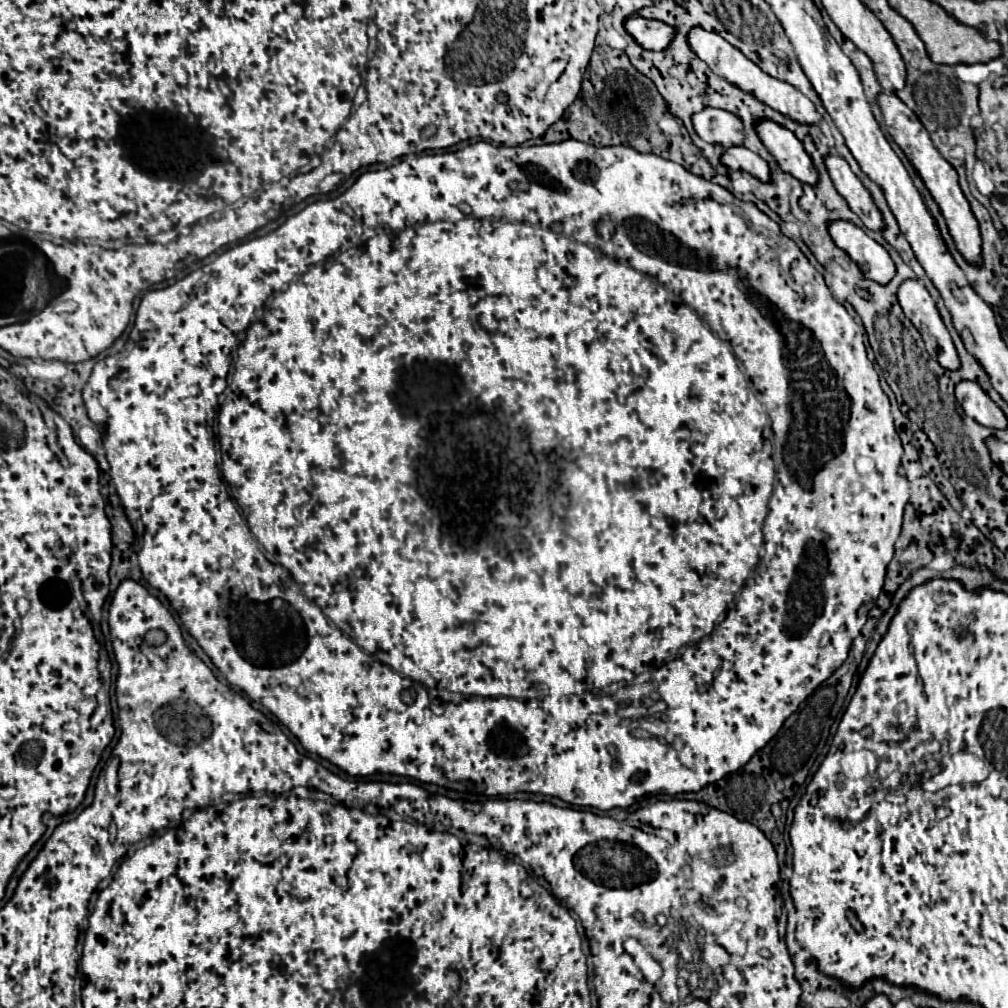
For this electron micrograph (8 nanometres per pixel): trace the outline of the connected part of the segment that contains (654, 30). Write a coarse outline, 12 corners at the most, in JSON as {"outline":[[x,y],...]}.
{"outline":[[629,18],[625,30],[645,50],[665,50],[675,28],[659,20]]}

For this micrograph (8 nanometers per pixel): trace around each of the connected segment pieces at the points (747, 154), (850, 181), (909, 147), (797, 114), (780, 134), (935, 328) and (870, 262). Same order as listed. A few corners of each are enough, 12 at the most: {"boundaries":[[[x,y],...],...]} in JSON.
{"boundaries":[[[745,146],[729,148],[721,162],[745,170],[761,182],[771,180],[769,164]],[[831,154],[829,176],[869,230],[885,222],[869,190],[849,164]],[[879,94],[887,132],[939,204],[963,258],[981,266],[981,232],[955,168],[917,114]],[[689,32],[695,54],[721,78],[793,122],[821,114],[791,84],[765,74],[715,32]],[[771,120],[757,132],[783,172],[817,184],[803,144]],[[905,280],[899,304],[933,360],[959,370],[959,354],[935,300],[919,280]],[[837,220],[829,232],[877,284],[893,280],[889,252],[859,226]]]}

